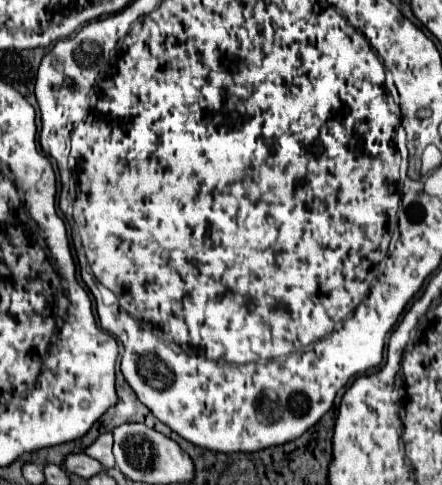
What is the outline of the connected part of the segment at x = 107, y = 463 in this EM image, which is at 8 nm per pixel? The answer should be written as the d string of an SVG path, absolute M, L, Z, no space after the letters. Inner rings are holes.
M105 432L91 446L85 448L85 454L95 458L95 460L99 460L105 468L113 468L115 460L113 460L111 446L113 446L113 436L111 436L111 432Z

